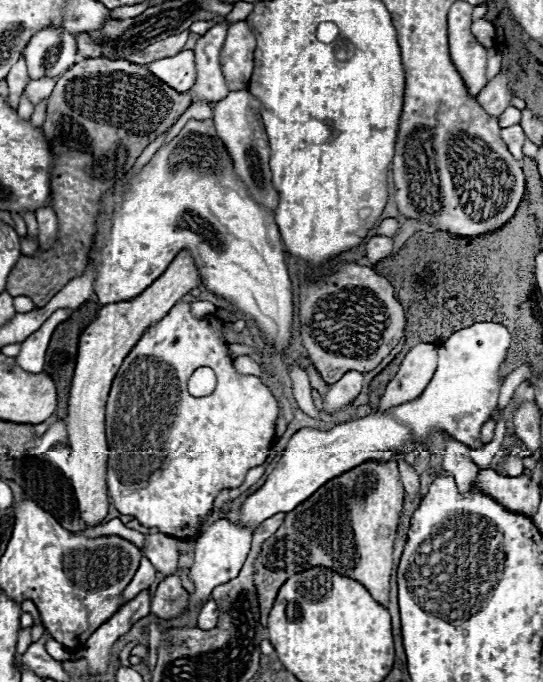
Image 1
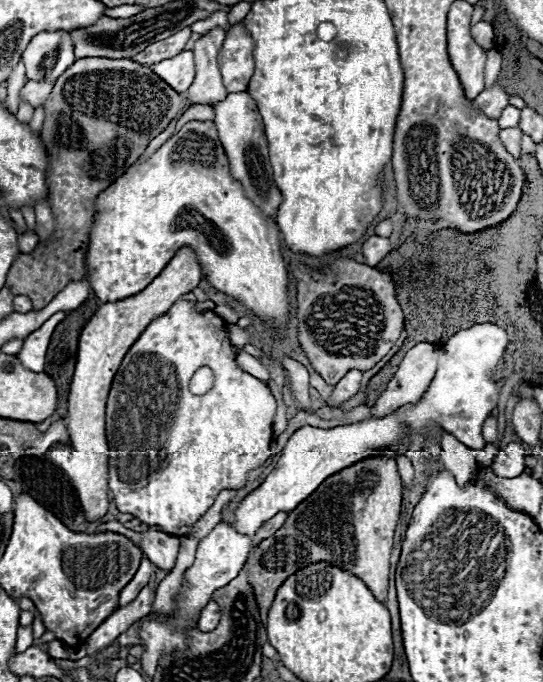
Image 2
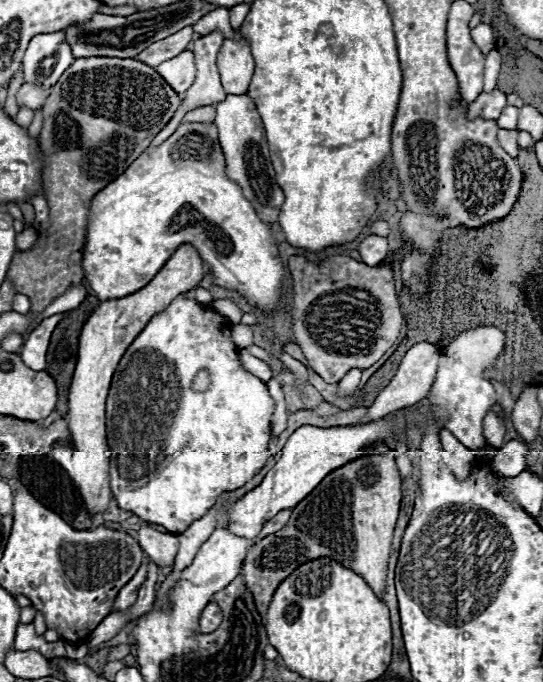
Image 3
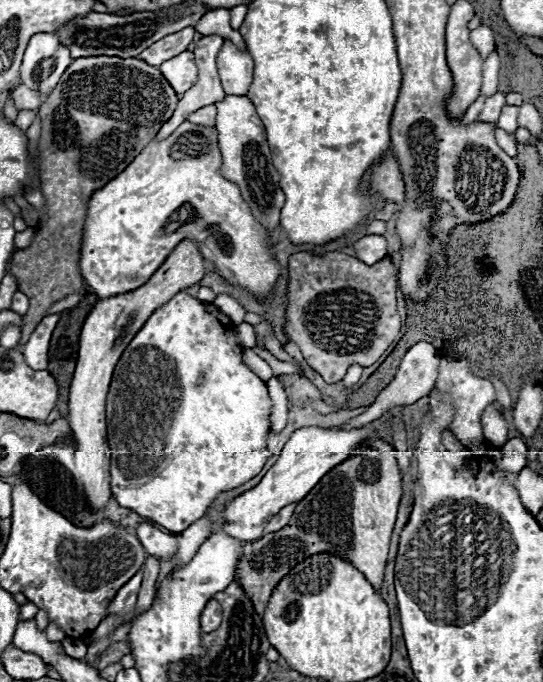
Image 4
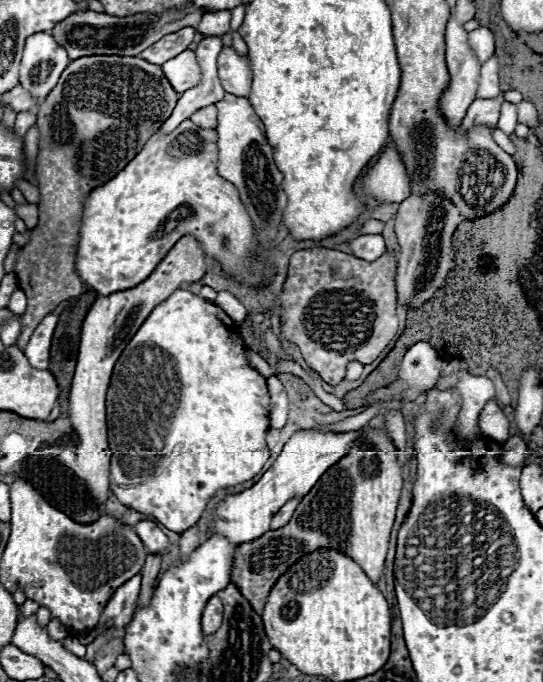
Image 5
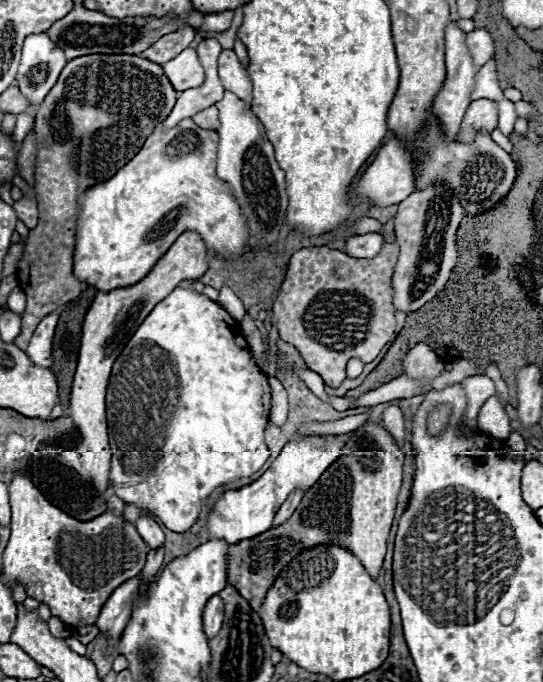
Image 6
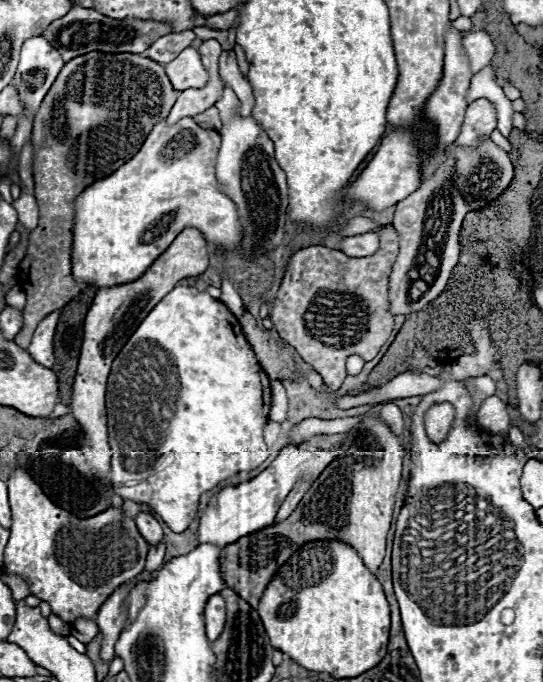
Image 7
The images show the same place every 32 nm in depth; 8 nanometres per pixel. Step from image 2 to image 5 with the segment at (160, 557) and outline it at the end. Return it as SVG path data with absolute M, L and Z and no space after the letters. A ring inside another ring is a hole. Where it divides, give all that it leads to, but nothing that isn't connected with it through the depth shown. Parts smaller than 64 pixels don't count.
M140 520L136 524L136 532L140 534L142 542L146 544L146 548L150 552L166 552L166 546L168 546L168 538L166 534L156 526L156 522L152 520Z

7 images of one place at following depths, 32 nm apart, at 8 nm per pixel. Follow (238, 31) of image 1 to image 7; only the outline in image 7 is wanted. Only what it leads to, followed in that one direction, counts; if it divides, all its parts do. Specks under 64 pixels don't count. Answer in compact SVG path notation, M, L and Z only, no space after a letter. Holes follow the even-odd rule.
M224 50L220 56L220 76L222 80L236 92L238 96L238 114L240 116L250 116L252 108L254 108L254 96L252 96L252 88L248 86L248 80L240 76L238 64L236 64L236 54L234 50Z

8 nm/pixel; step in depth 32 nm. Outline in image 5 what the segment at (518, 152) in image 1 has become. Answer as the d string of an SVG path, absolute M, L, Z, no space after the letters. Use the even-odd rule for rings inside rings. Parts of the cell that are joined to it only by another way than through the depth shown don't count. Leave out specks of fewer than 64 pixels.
M494 130L494 140L496 140L496 144L500 146L500 148L504 148L508 154L514 154L514 144L512 144L512 140L510 140L510 136L506 136L502 130Z

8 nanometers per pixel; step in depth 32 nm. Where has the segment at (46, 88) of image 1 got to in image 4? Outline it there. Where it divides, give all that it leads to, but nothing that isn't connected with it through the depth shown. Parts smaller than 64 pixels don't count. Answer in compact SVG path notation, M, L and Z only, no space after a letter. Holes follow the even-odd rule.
M18 86L12 94L10 94L16 110L38 110L38 106L42 104L42 96L36 94L34 90L28 90L26 86Z

